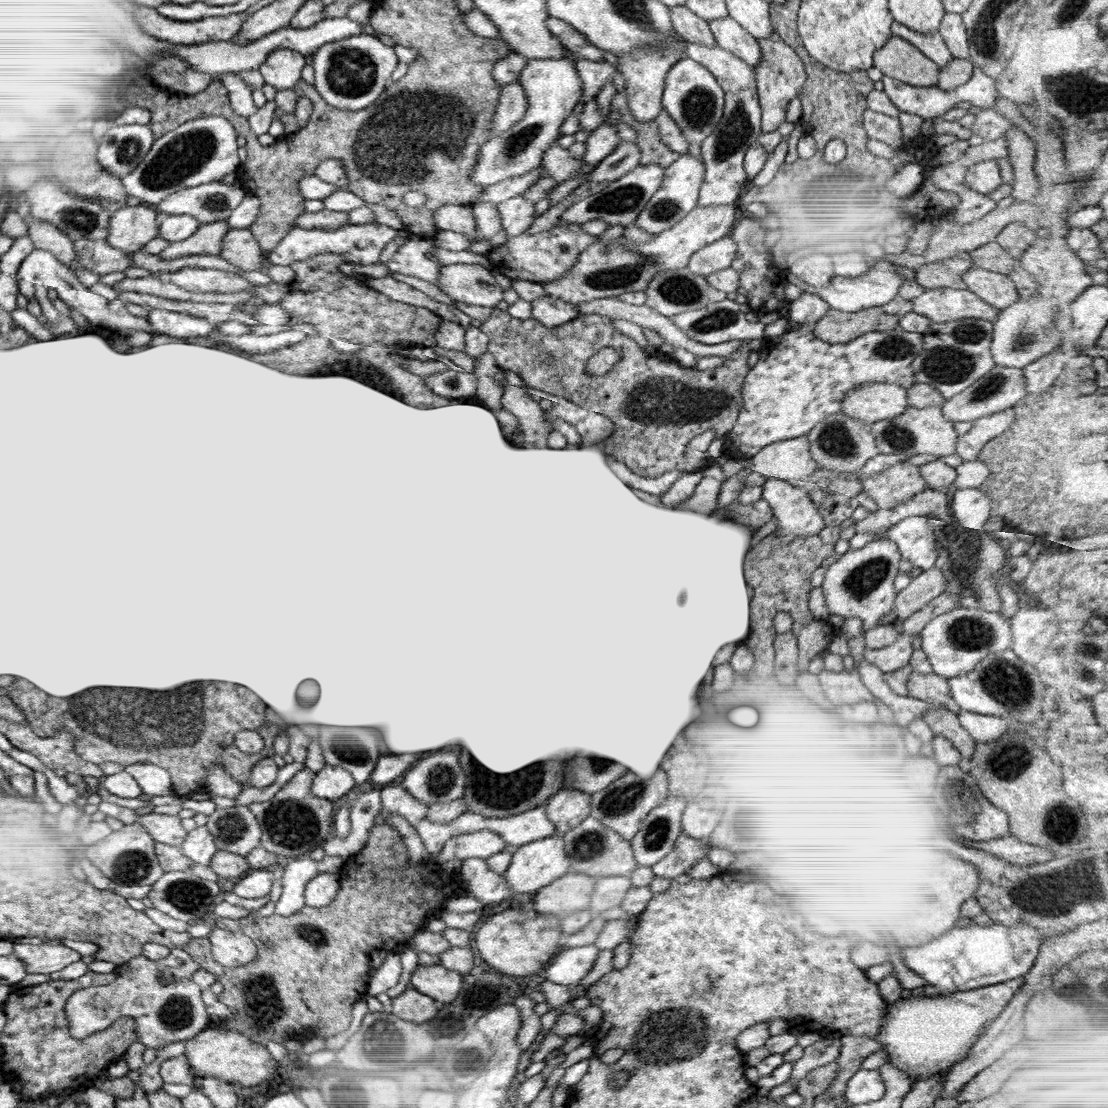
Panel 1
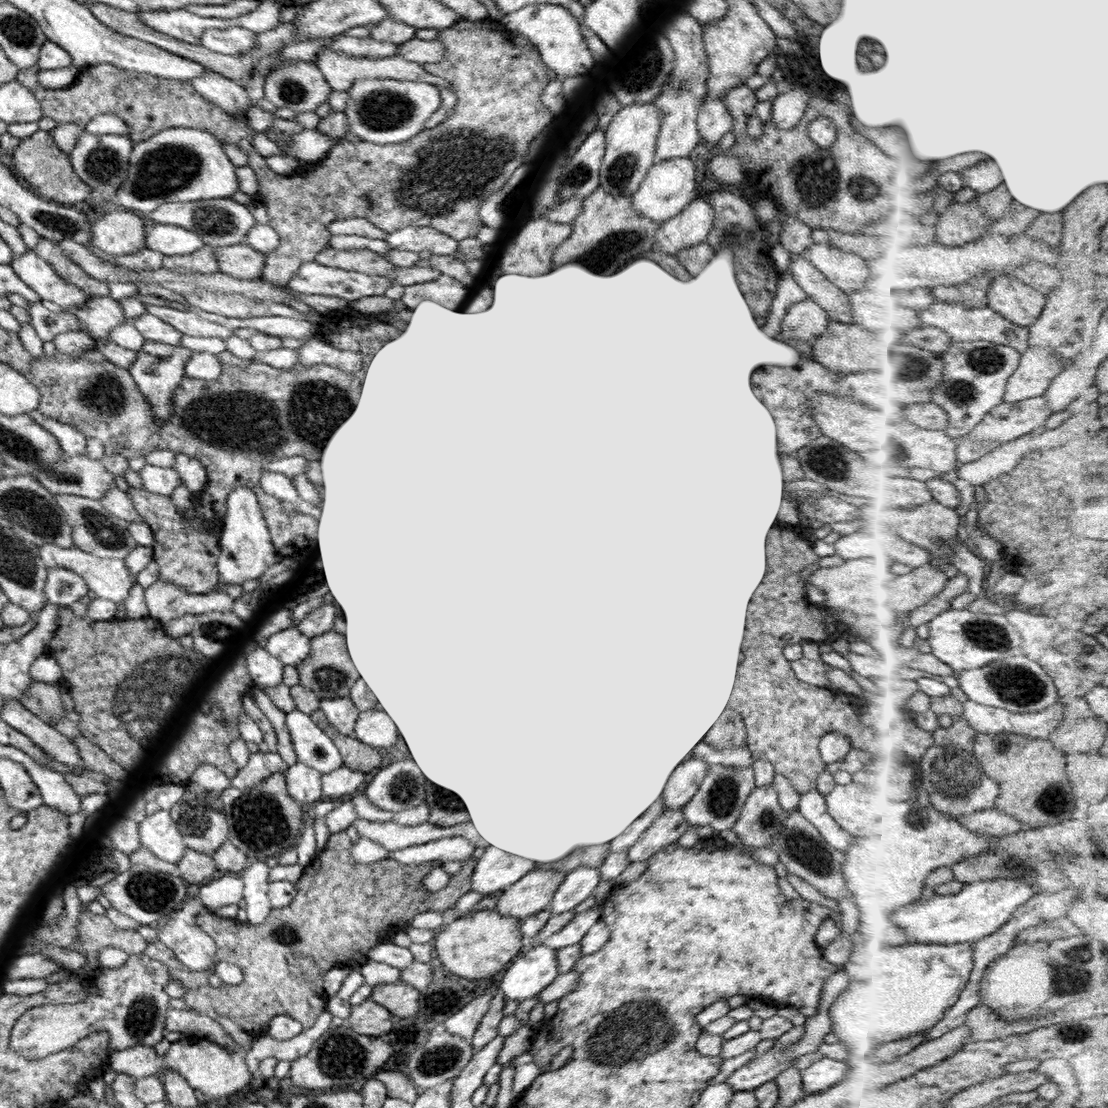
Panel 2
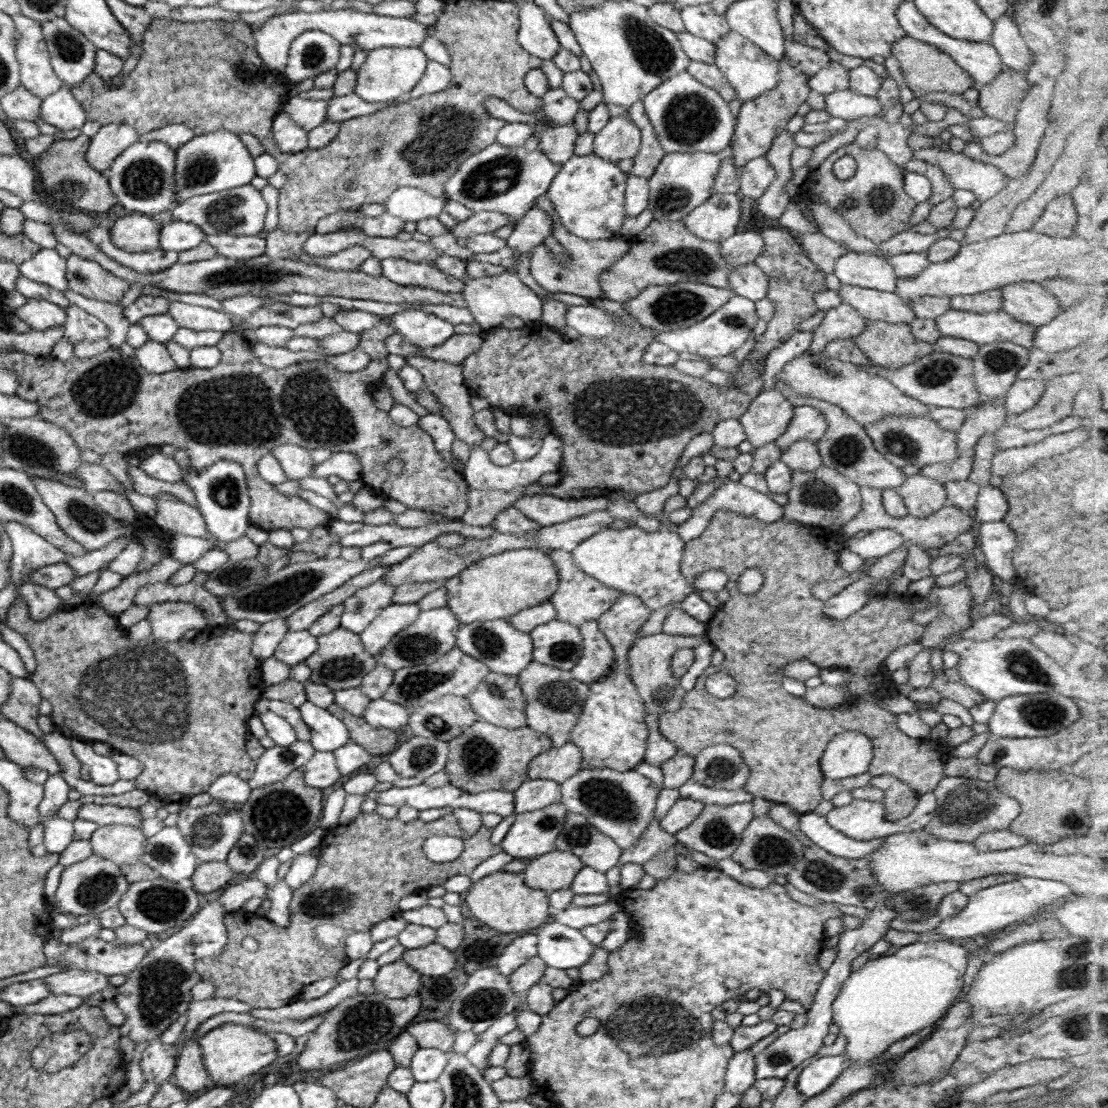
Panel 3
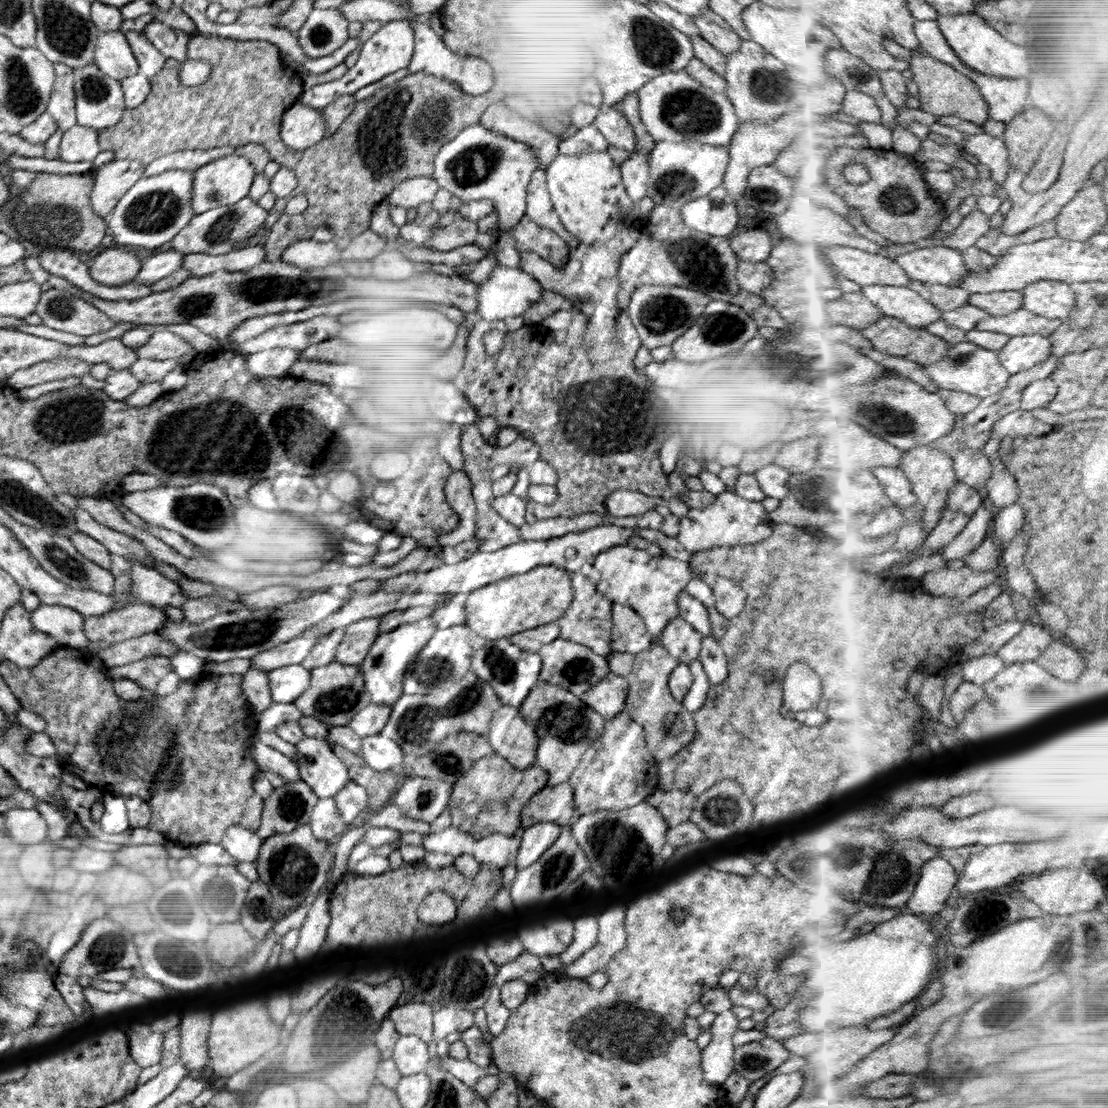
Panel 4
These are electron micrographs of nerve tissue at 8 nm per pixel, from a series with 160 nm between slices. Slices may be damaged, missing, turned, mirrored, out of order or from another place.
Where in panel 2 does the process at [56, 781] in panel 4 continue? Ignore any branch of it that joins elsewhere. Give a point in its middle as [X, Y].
[13, 662]

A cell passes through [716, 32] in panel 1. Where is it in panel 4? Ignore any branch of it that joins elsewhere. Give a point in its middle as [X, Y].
[759, 86]

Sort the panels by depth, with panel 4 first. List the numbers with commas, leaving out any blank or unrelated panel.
4, 3, 2, 1

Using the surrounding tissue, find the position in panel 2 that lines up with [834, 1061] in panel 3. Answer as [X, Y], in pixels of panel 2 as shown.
[833, 1072]

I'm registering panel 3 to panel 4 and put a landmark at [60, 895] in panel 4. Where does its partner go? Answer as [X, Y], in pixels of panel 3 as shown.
[42, 847]

